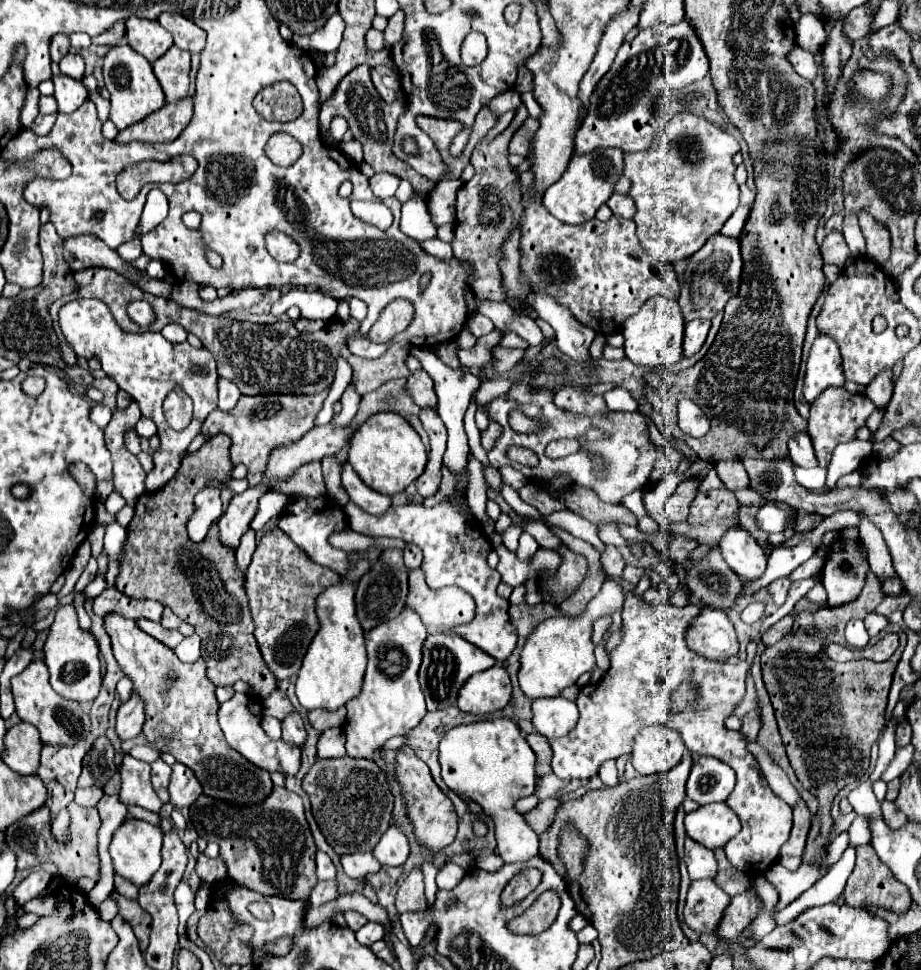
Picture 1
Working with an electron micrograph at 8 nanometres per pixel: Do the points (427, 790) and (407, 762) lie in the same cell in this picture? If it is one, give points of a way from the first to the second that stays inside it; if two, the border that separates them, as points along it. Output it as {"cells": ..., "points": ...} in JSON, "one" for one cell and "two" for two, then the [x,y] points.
{"cells":"one","points":[[422,785]]}

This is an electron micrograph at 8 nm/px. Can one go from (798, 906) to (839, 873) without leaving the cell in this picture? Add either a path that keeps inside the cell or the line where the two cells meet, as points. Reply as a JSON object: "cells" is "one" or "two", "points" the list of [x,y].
{"cells":"one","points":[[810,898]]}

